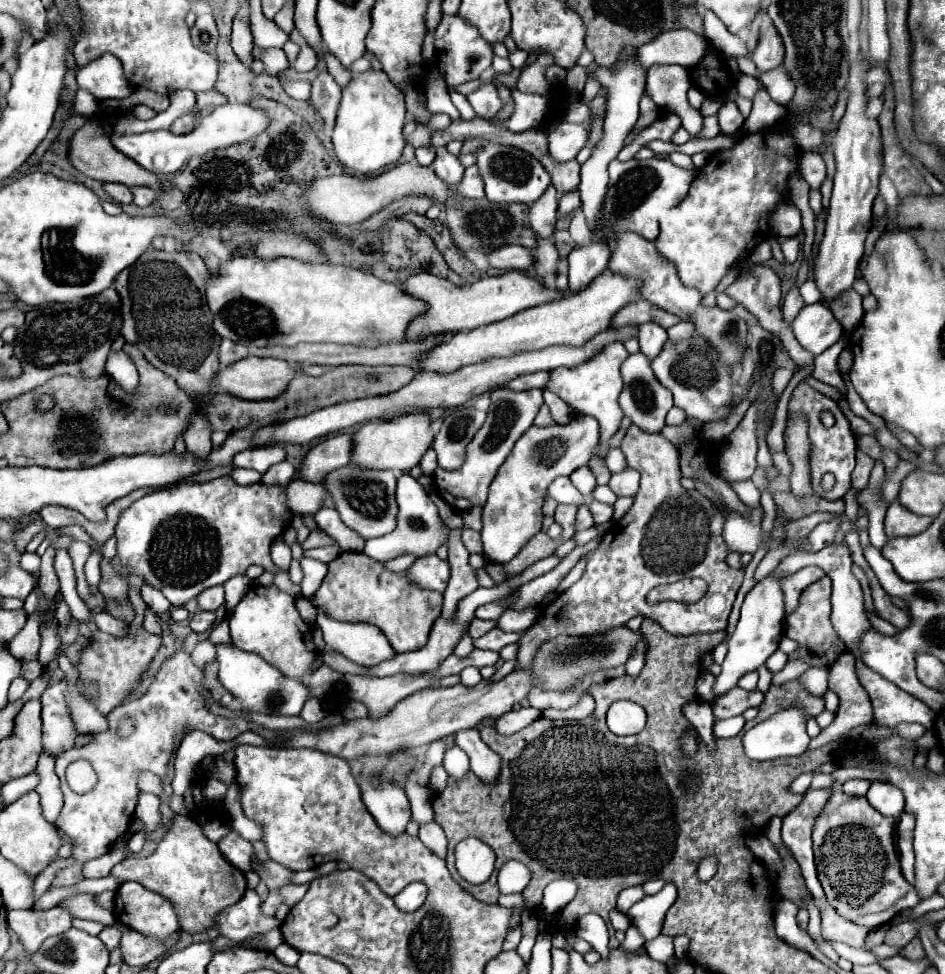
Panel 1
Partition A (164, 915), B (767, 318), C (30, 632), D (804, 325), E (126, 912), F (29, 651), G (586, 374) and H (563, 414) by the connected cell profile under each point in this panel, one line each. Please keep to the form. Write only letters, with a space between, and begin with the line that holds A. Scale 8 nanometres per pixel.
A E
B
C F
D
G
H

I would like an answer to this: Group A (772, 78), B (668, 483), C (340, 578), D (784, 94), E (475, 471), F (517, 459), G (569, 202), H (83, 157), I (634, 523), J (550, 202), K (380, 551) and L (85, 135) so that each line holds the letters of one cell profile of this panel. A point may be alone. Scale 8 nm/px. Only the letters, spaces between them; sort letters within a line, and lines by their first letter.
A D
B I
C
E
F
G
H L
J
K

